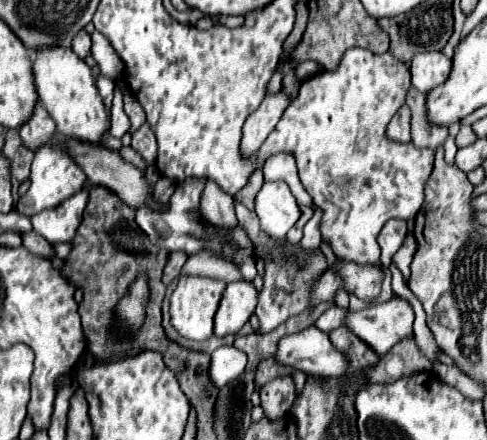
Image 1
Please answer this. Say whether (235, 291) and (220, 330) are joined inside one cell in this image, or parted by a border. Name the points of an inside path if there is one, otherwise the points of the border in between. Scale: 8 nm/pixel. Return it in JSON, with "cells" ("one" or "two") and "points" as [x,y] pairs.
{"cells":"one","points":[[231,323]]}

